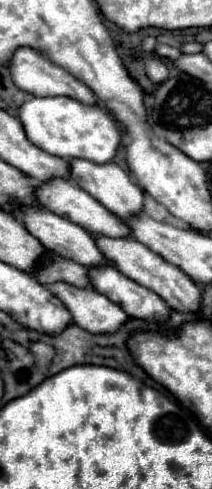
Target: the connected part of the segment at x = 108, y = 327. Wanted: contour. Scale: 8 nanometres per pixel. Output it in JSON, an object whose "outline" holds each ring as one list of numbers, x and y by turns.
{"outline":[[59,281,53,283,49,291,65,303,73,315,75,325,81,325,93,335,115,333,129,319,129,315,119,305,113,305,113,301,93,289,79,289]]}

